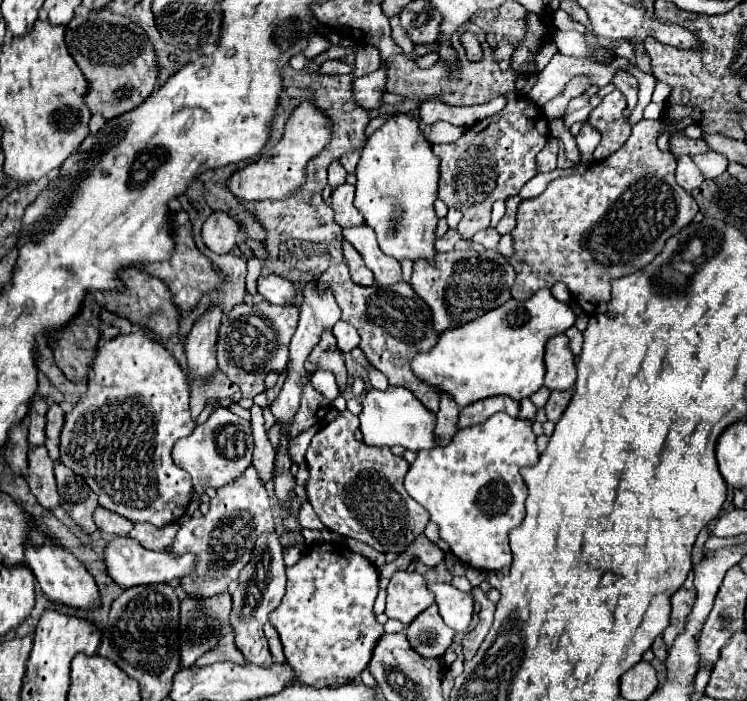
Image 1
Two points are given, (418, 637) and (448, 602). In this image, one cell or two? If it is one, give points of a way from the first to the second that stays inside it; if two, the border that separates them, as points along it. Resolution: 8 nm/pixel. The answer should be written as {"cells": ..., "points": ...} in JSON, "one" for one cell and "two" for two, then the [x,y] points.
{"cells":"two","points":[[434,604],[438,605],[439,613],[441,614],[443,621],[445,621],[446,626],[451,627],[451,629],[453,629],[453,631],[456,632]]}

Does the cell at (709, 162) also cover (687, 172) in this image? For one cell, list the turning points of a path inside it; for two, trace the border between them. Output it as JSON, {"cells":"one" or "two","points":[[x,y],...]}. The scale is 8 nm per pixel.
{"cells":"two","points":[[692,158],[693,163],[695,163],[695,165],[699,168],[699,171],[701,171],[703,177],[705,177],[706,180]]}

